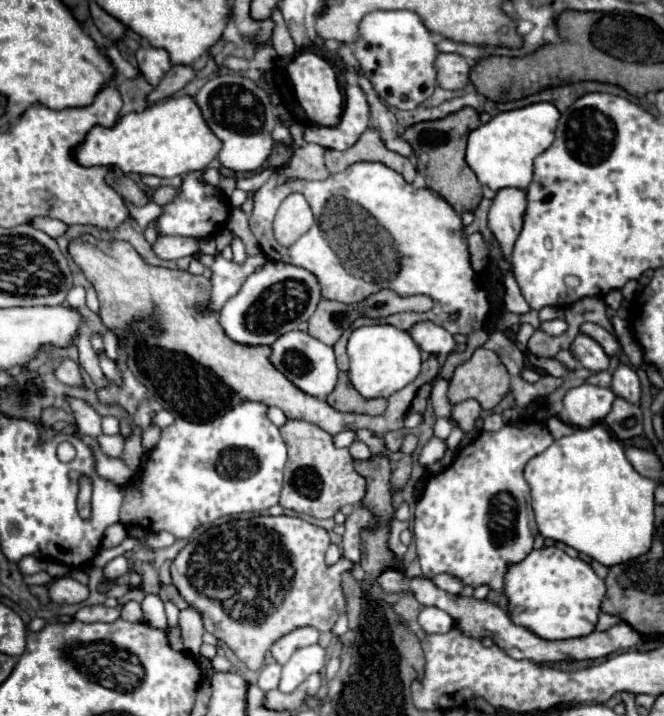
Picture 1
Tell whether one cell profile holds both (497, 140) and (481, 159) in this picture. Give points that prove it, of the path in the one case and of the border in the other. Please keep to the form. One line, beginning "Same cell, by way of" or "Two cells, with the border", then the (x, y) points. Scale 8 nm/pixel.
Same cell, by way of (493, 152)

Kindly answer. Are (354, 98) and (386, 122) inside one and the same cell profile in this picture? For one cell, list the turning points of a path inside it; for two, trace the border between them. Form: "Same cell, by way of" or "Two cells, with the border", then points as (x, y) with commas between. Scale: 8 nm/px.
Two cells, with the border (357, 84), (362, 88), (362, 91), (366, 94), (366, 99), (368, 100), (370, 106), (372, 122), (371, 126)

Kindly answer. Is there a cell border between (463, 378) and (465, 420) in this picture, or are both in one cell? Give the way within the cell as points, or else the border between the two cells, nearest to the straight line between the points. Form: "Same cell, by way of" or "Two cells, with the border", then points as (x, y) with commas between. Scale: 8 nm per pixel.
Two cells, with the border (452, 407), (454, 405), (457, 405), (458, 403), (467, 401), (468, 399), (475, 399), (482, 406), (484, 413)

